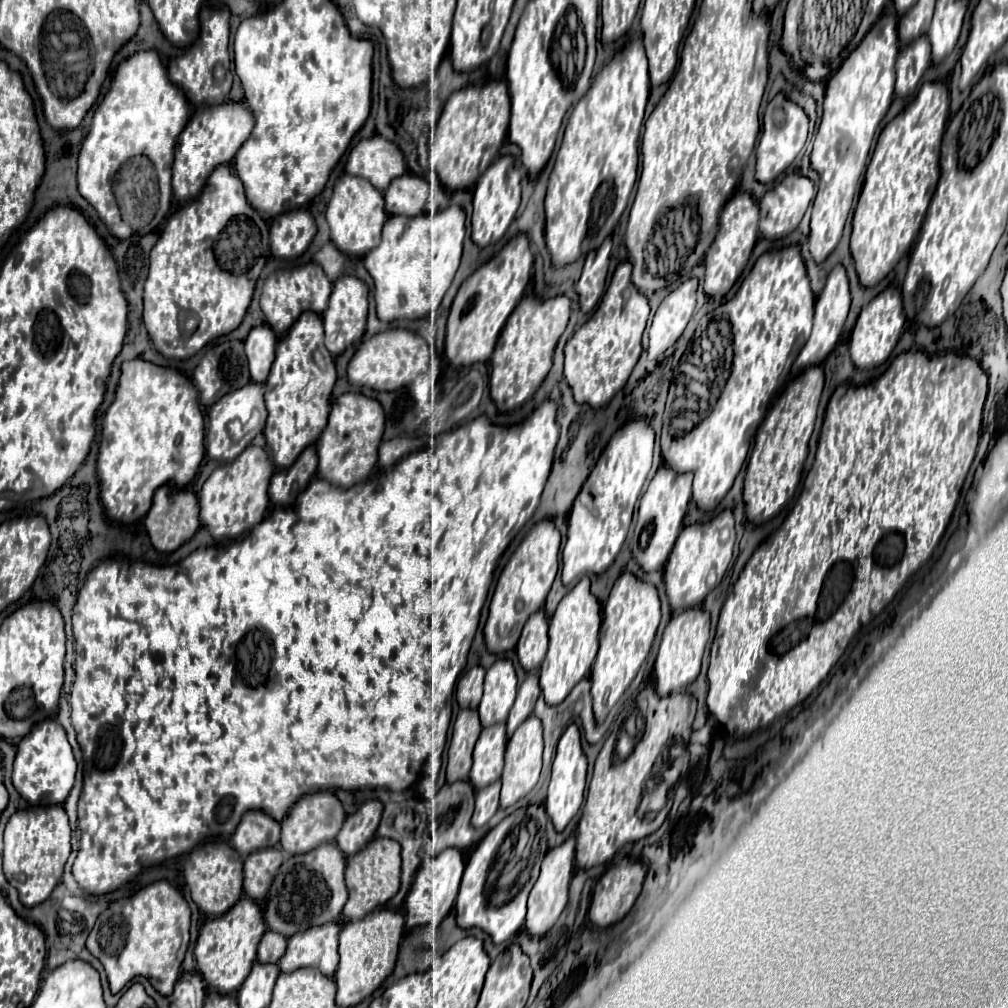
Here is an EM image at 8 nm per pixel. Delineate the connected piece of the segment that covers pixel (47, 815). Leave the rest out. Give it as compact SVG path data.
M62 804L30 806L10 816L4 830L4 874L18 890L24 906L44 902L60 882L64 864L70 856L70 824Z

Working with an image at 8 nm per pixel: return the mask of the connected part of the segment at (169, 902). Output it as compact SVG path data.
M158 880L158 882L144 886L132 898L122 898L122 900L110 904L98 916L90 936L86 940L86 948L102 962L112 994L122 990L124 984L128 984L134 976L146 976L158 984L160 994L168 996L168 994L172 994L174 982L180 976L180 966L182 966L182 960L184 960L184 954L186 954L186 948L190 942L188 930L190 930L190 908L188 908L184 896L174 886L170 886L166 880Z

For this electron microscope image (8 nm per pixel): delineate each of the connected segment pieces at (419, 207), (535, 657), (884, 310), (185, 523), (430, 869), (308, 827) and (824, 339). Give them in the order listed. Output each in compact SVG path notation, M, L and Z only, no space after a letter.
M402 174L398 180L390 182L390 188L384 192L386 212L388 214L406 214L418 216L424 212L428 198L428 182L416 174Z
M538 610L524 624L522 636L516 646L522 668L530 672L536 666L540 666L540 662L546 656L546 650L548 650L548 618L544 610Z
M890 286L884 292L880 292L874 300L870 300L870 304L866 308L862 308L862 312L856 320L856 326L852 330L852 336L850 336L852 362L858 368L872 368L872 366L886 362L902 334L902 326L904 326L902 298L900 298L900 292Z
M164 484L156 490L152 508L148 510L144 518L144 526L148 530L148 536L156 550L160 552L174 552L178 546L182 546L186 540L194 536L194 532L200 528L198 520L198 498L192 490L176 488L174 484Z
M446 848L434 858L424 858L416 872L414 884L406 896L406 926L408 928L416 928L416 926L436 928L454 906L462 872L464 872L464 858L458 848Z
M322 790L322 792L306 794L298 798L298 804L294 804L294 808L290 808L290 812L286 814L286 820L282 820L282 838L280 838L282 850L286 854L302 854L302 852L310 852L322 842L332 842L334 836L338 836L338 832L342 830L344 820L346 820L344 806L334 792Z
M836 264L832 268L832 272L828 274L828 280L824 284L824 290L818 294L816 298L816 312L814 312L814 326L812 326L812 334L808 338L808 342L804 344L804 348L800 350L798 358L792 364L792 376L798 376L804 368L814 366L814 364L822 364L826 360L826 356L834 350L842 326L846 322L848 316L848 308L850 308L850 290L848 290L848 276L842 264Z

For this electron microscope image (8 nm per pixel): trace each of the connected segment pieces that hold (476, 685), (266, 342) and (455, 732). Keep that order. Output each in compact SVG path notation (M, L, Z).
M474 666L466 674L462 674L456 686L456 700L460 708L478 708L480 698L482 698L484 672L486 670L482 666Z
M266 322L252 328L248 332L248 338L244 340L244 352L250 364L250 376L258 384L266 382L270 374L274 362L274 346L276 346L276 334Z
M460 710L456 722L452 726L452 740L448 748L448 764L446 764L446 782L468 780L468 772L472 766L472 750L480 736L480 720L476 710Z

